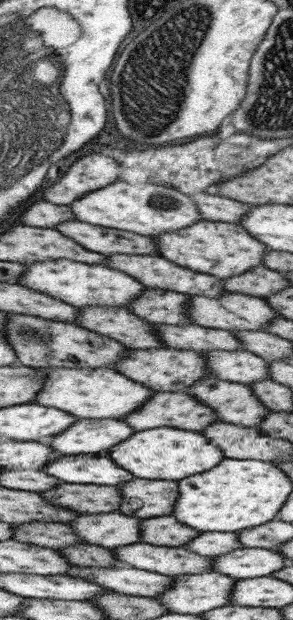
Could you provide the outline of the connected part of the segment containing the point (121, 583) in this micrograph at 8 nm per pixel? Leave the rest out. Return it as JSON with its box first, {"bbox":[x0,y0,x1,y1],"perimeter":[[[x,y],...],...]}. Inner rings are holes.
{"bbox":[62,565,173,598],"perimeter":[[[71,565],[71,567],[72,569],[70,569],[68,573],[62,574],[94,582],[99,586],[104,586],[107,591],[122,595],[154,598],[157,597],[157,595],[161,595],[161,593],[163,593],[167,587],[171,587],[171,583],[173,583],[173,576],[165,576],[159,573],[128,568],[122,565],[120,565],[120,567],[111,565],[110,567],[100,567],[100,569],[96,569],[96,567],[94,567],[94,569],[84,569],[84,567],[74,565]]]}

